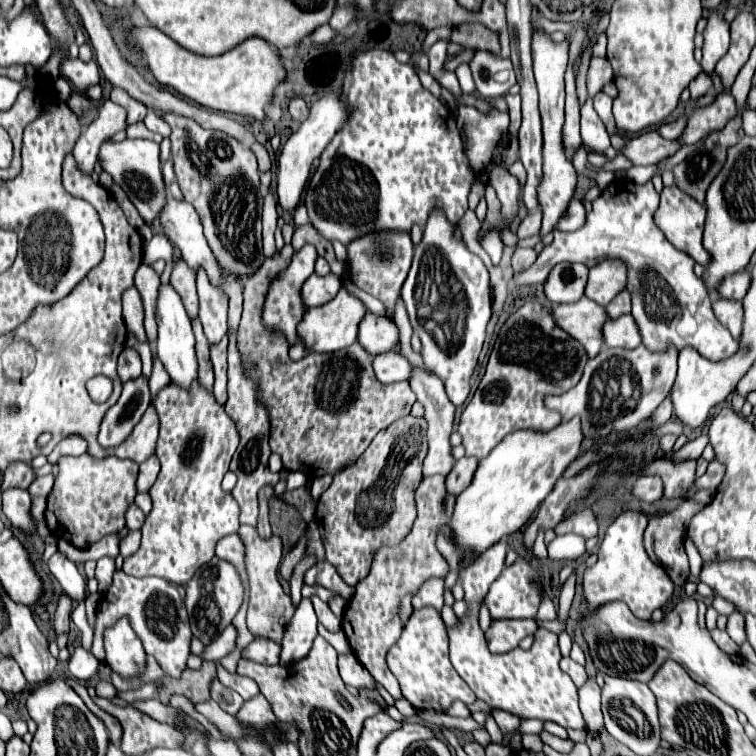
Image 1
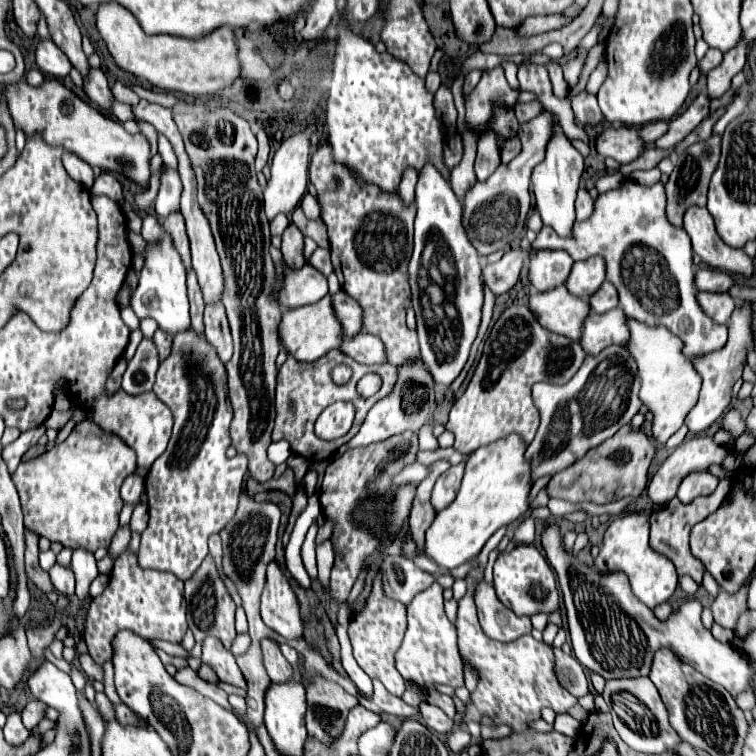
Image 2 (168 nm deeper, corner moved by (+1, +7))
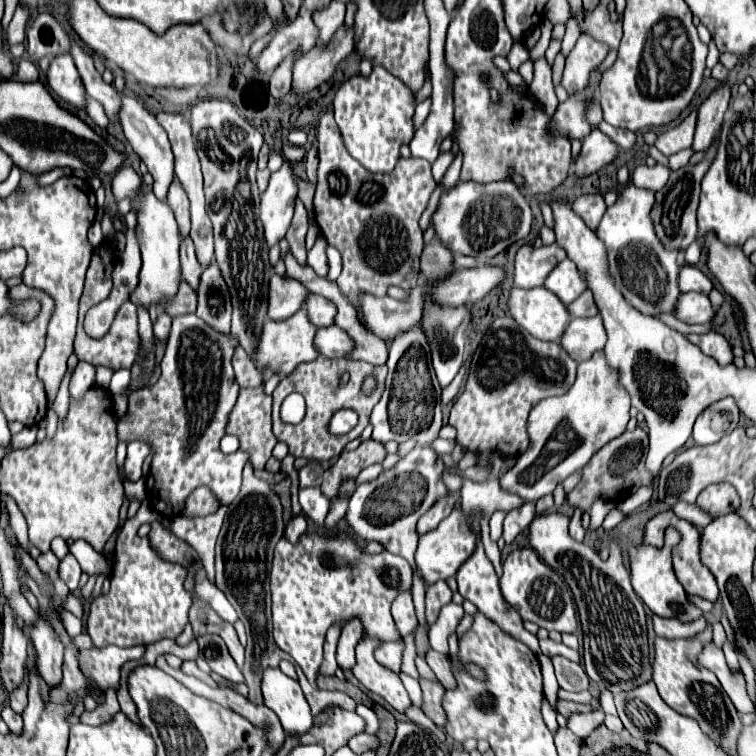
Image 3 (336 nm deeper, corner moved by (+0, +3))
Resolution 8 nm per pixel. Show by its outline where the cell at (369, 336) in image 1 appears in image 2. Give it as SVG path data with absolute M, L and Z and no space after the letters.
M343 290L331 296L331 304L335 308L335 316L339 316L339 324L343 328L345 336L355 336L361 332L361 306L347 296Z

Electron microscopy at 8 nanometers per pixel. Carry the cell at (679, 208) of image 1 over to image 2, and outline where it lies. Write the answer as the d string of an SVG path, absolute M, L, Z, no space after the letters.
M691 206L685 212L683 228L691 238L693 252L699 254L707 266L719 268L727 274L741 274L745 278L753 276L753 260L745 254L743 248L731 248L723 244L715 232L713 216L707 212L707 208Z

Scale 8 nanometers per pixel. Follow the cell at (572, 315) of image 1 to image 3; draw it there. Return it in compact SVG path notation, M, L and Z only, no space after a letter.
M512 288L510 316L538 340L560 342L572 316L568 308L548 288Z

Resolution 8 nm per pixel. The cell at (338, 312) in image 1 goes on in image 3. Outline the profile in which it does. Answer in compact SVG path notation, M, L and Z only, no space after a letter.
M302 308L298 310L294 316L290 316L288 320L266 320L264 324L264 332L260 338L260 348L256 350L254 362L258 368L270 368L272 372L280 374L280 376L288 376L298 364L302 362L314 362L318 358L318 350L314 344L314 336L316 336L316 326L312 324L312 320L308 318L308 312Z

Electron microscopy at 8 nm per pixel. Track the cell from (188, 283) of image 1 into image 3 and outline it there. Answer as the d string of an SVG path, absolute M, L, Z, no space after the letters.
M174 180L172 182L172 188L168 190L168 206L172 208L174 216L176 216L176 222L178 222L178 228L180 228L180 236L182 238L188 238L188 232L190 232L190 210L188 210L188 196L186 192L180 188L180 182Z

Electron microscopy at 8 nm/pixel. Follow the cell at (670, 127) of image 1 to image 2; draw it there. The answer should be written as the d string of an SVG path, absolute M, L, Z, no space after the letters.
M651 122L651 124L645 124L643 128L639 128L637 132L645 144L653 144L659 136L663 136L667 132L667 122Z

